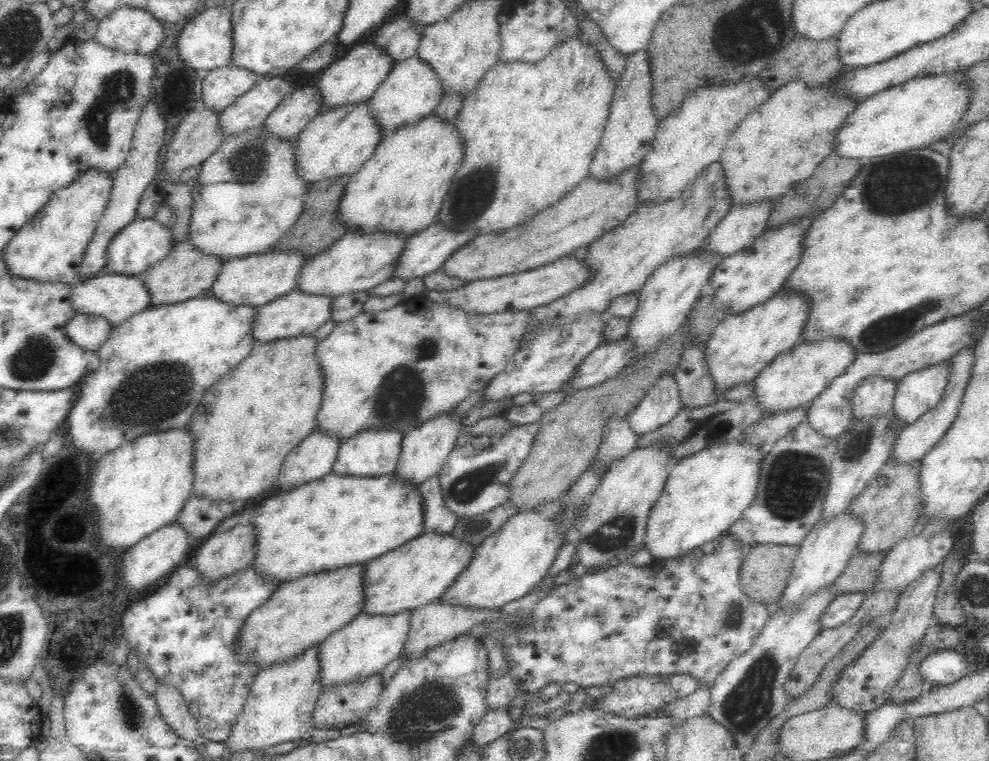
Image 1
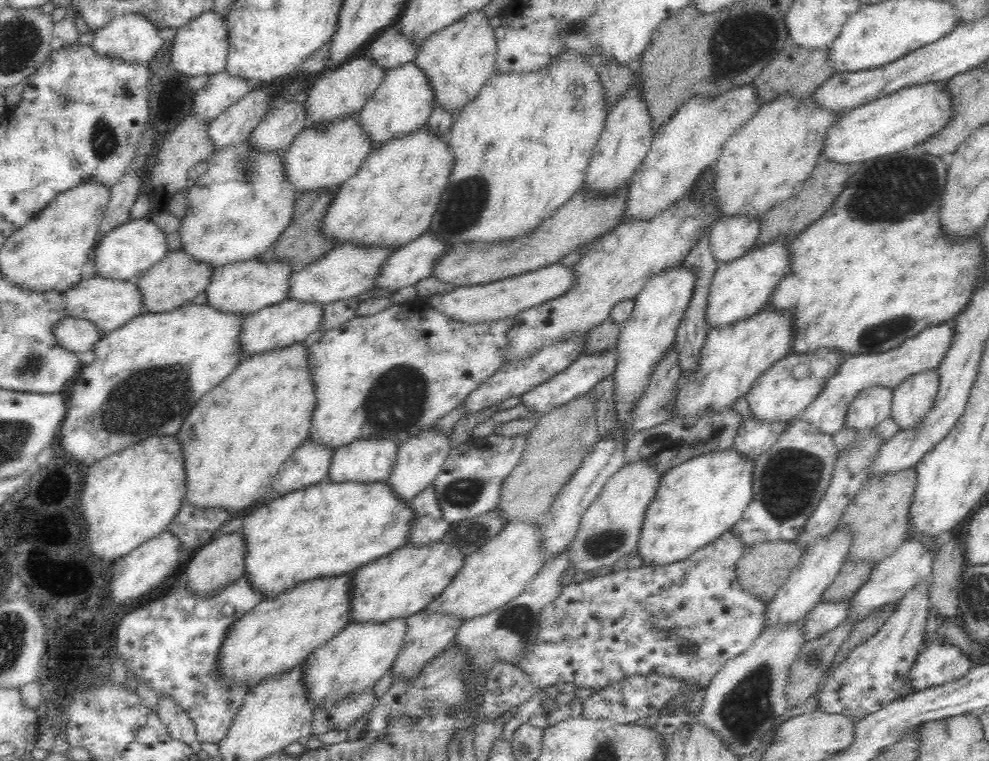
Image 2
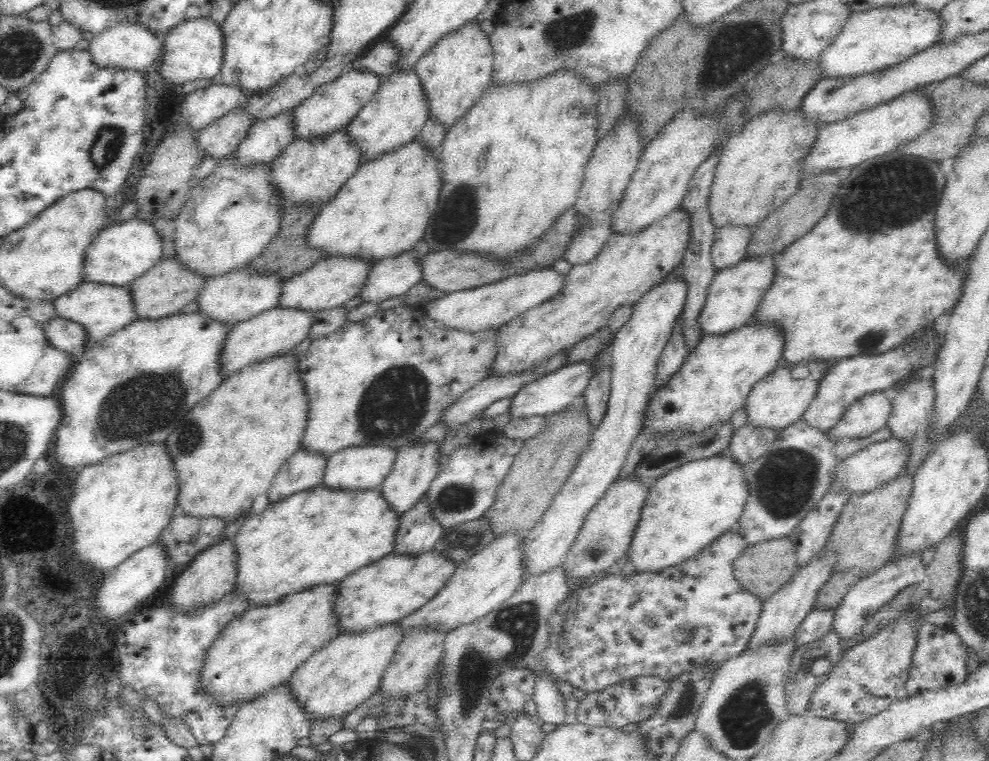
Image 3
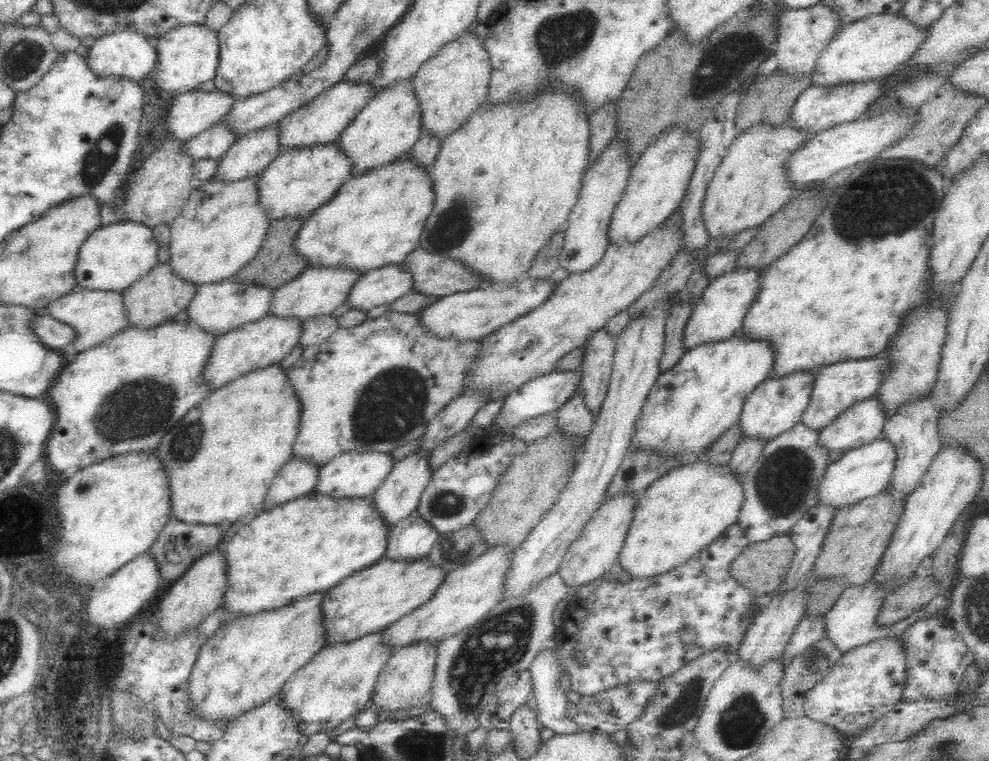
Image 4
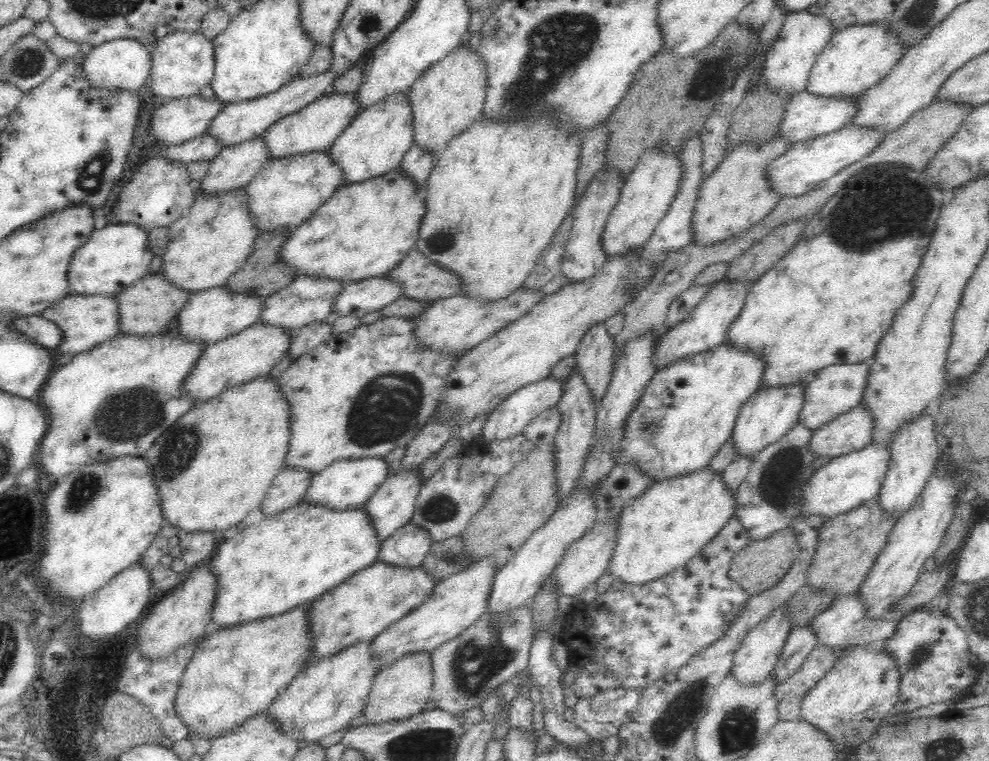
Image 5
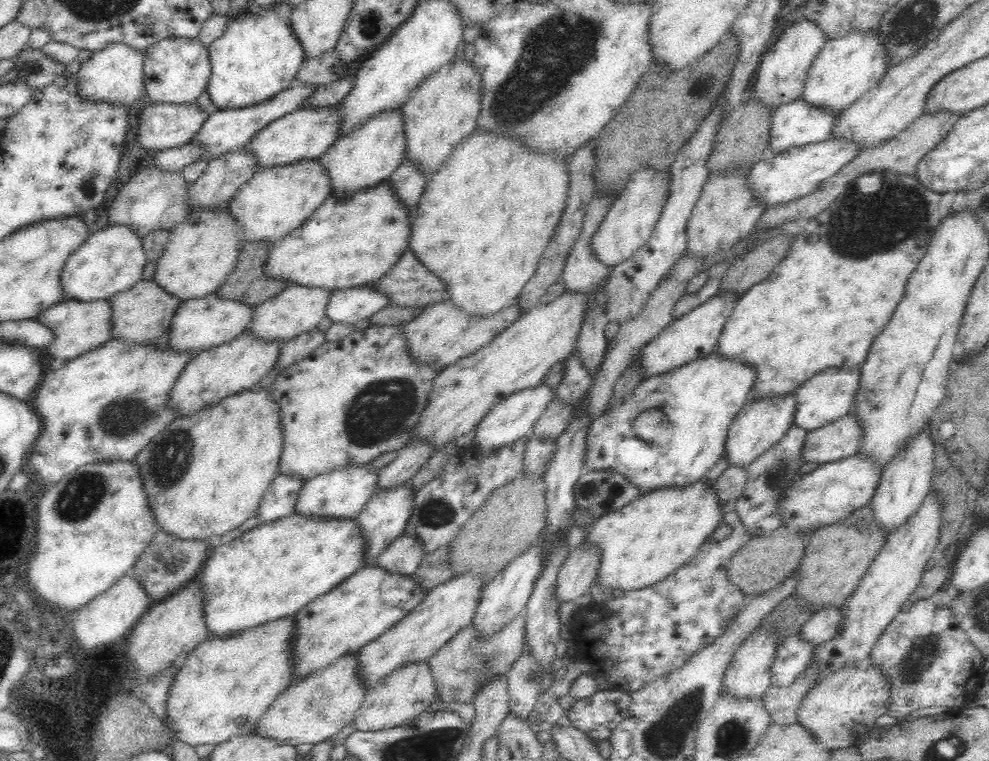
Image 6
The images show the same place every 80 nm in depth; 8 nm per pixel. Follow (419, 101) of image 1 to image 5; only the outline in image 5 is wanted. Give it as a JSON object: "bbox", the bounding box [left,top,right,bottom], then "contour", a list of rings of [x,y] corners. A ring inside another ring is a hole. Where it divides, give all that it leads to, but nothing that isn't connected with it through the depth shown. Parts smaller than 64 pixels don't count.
{"bbox":[329,91,414,184],"contour":[[[396,91],[382,97],[374,104],[364,107],[358,112],[354,120],[340,133],[340,136],[329,147],[332,157],[344,167],[346,184],[381,175],[390,169],[400,166],[408,149],[414,144],[414,113],[410,103],[409,91]]]}

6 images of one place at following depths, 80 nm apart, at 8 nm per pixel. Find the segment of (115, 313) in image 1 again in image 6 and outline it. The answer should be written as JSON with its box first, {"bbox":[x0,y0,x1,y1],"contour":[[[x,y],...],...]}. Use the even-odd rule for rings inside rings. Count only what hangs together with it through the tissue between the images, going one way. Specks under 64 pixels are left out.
{"bbox":[36,298,112,361],"contour":[[[76,298],[66,299],[56,307],[48,307],[36,317],[46,325],[54,329],[56,340],[50,346],[43,348],[47,361],[52,359],[70,359],[81,356],[96,348],[102,343],[112,340],[112,305],[110,299],[77,300]]]}

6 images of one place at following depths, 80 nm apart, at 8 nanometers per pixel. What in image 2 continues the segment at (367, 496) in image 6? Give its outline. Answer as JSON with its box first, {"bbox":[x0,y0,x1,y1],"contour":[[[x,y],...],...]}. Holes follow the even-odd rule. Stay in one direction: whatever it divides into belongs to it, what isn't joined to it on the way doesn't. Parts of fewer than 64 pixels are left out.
{"bbox":[328,437,400,481],"contour":[[[360,437],[335,448],[328,477],[335,481],[381,481],[388,479],[396,466],[400,442],[395,437]]]}

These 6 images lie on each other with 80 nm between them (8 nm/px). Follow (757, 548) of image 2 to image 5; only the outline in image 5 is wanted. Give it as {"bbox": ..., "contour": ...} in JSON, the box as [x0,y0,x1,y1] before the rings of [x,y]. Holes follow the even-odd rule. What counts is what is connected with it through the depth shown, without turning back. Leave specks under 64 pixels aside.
{"bbox":[728,526,800,597],"contour":[[[788,526],[782,531],[774,532],[762,541],[750,541],[748,546],[731,560],[728,576],[735,580],[750,597],[756,596],[772,588],[784,578],[799,550],[800,547],[793,535],[792,526]]]}

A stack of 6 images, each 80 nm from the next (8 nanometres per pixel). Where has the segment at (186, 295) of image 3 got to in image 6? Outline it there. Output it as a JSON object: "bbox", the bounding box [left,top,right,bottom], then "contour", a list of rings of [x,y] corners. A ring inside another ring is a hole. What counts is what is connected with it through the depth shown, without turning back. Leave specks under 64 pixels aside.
{"bbox":[109,278,182,343],"contour":[[[152,278],[141,279],[132,288],[124,290],[109,298],[112,305],[112,338],[128,339],[136,343],[152,343],[155,338],[162,335],[171,324],[173,316],[182,299],[170,293],[166,288],[161,288]]]}

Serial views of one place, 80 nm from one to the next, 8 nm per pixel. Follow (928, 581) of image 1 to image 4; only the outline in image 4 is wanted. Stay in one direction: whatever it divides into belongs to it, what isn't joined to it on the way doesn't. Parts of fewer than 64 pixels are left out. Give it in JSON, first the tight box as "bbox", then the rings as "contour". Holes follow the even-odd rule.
{"bbox":[805,635,906,739],"contour":[[[886,635],[866,644],[851,648],[841,656],[840,660],[826,673],[818,684],[807,692],[805,716],[812,720],[823,721],[836,726],[847,739],[856,736],[861,729],[868,728],[873,720],[878,720],[886,712],[890,712],[897,702],[903,698],[906,682],[906,641],[896,635]]]}

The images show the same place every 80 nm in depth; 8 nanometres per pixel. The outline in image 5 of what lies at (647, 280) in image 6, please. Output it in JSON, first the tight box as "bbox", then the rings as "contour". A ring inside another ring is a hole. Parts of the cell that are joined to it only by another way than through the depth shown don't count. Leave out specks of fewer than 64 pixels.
{"bbox":[641,135,701,262],"contour":[[[699,135],[696,138],[692,138],[682,143],[682,159],[684,159],[684,176],[682,176],[682,186],[680,186],[680,192],[676,194],[676,200],[668,212],[664,216],[664,219],[659,222],[658,227],[654,230],[650,239],[644,244],[644,248],[641,248],[643,252],[643,258],[657,258],[664,262],[670,252],[674,250],[680,250],[685,245],[692,242],[693,237],[690,233],[692,229],[692,210],[694,210],[694,204],[698,198],[698,190],[700,190],[699,182],[701,177],[701,170],[699,169],[701,142],[699,141]]]}

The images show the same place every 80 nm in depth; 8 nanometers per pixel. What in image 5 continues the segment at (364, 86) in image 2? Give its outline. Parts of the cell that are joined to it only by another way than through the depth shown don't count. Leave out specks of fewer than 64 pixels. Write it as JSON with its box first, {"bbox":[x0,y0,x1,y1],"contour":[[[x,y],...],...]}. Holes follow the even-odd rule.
{"bbox":[263,90,360,158],"contour":[[[356,90],[354,91],[332,91],[324,93],[291,115],[284,116],[276,124],[272,124],[268,130],[263,133],[272,158],[293,155],[296,153],[305,153],[319,151],[329,148],[333,142],[340,136],[340,133],[354,120],[355,115],[360,110],[360,101]]]}

